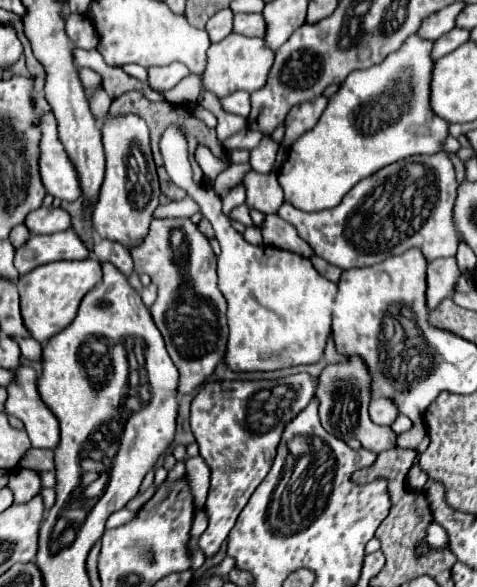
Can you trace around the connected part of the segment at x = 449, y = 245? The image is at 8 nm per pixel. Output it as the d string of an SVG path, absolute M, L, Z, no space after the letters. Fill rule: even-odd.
M442 153L438 155L414 155L402 161L396 161L378 173L366 177L358 185L354 185L342 203L334 209L324 209L318 213L304 213L290 203L284 203L278 209L278 215L294 225L298 235L312 247L312 251L326 259L328 263L340 267L340 269L352 269L352 267L367 267L376 265L380 261L386 261L388 257L400 255L410 247L422 249L426 261L434 261L440 257L456 255L458 249L458 235L454 227L454 215L452 207L456 201L456 177L454 167L450 159Z

